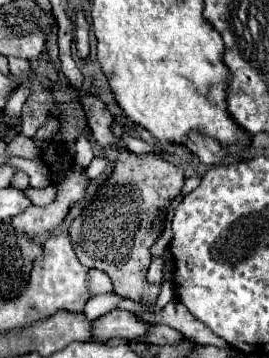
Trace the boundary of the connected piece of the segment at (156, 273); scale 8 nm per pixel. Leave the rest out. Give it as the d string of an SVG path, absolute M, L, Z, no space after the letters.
M165 248L163 256L153 256L151 266L149 266L149 272L147 272L147 280L149 280L149 282L153 282L153 284L163 282L163 266L165 266L167 260L171 260L169 248Z

